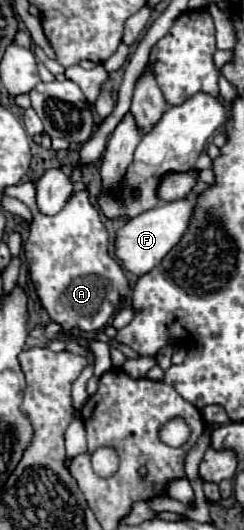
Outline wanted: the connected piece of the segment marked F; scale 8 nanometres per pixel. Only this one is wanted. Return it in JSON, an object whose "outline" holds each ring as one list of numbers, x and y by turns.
{"outline":[[175,200,175,202,161,204,157,208,151,208,143,214,139,214,137,218,121,224,117,228,117,236,115,236,117,260,121,260,121,264,135,276,147,274,175,246,175,240,179,240,179,236,183,236,183,232,187,230,189,218,191,218,191,202]]}

